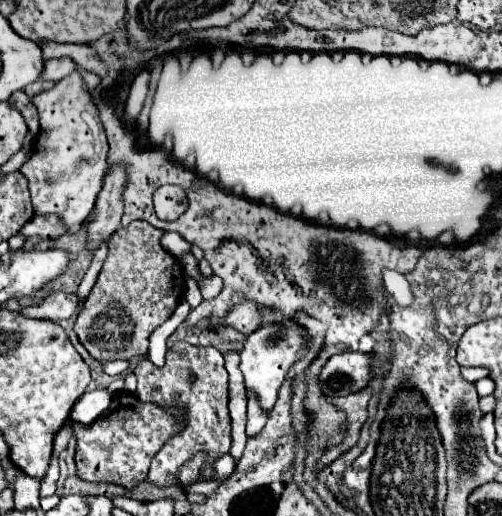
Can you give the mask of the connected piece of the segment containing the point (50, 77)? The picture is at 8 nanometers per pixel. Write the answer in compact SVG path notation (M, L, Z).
M60 57L60 59L48 59L44 63L44 69L42 69L42 75L40 79L44 81L60 81L64 79L66 75L70 75L74 71L76 63L70 59L70 57Z

